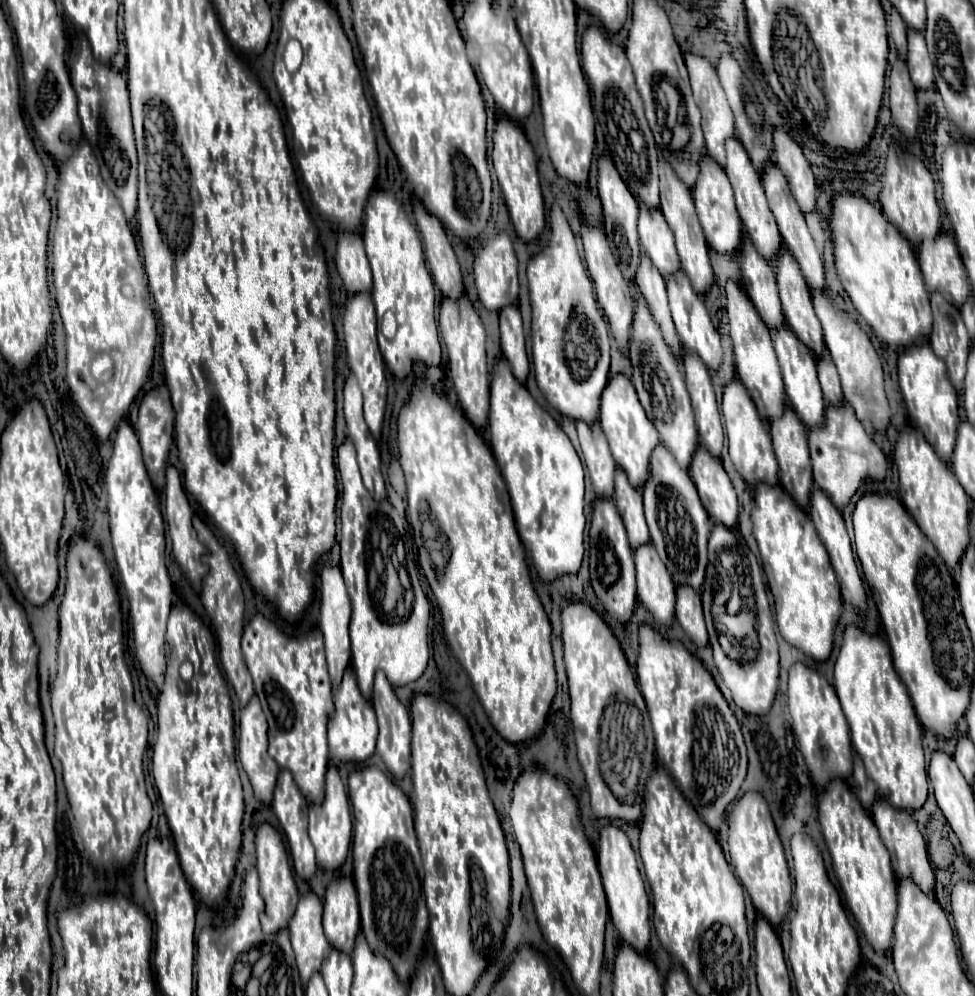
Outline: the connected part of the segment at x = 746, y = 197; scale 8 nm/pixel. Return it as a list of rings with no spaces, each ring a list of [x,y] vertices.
[[[732,137],[728,139],[726,143],[726,175],[732,183],[732,189],[734,189],[734,197],[736,197],[736,209],[740,213],[740,219],[742,219],[742,225],[744,225],[744,231],[748,235],[748,239],[752,241],[752,245],[756,247],[756,251],[766,259],[766,261],[772,261],[780,247],[782,247],[782,237],[780,237],[780,231],[776,227],[776,221],[774,221],[774,215],[766,203],[766,197],[764,197],[764,189],[762,189],[762,181],[760,181],[760,173],[756,171],[756,167],[752,167],[752,161],[748,159],[748,153],[744,151],[742,143]]]

